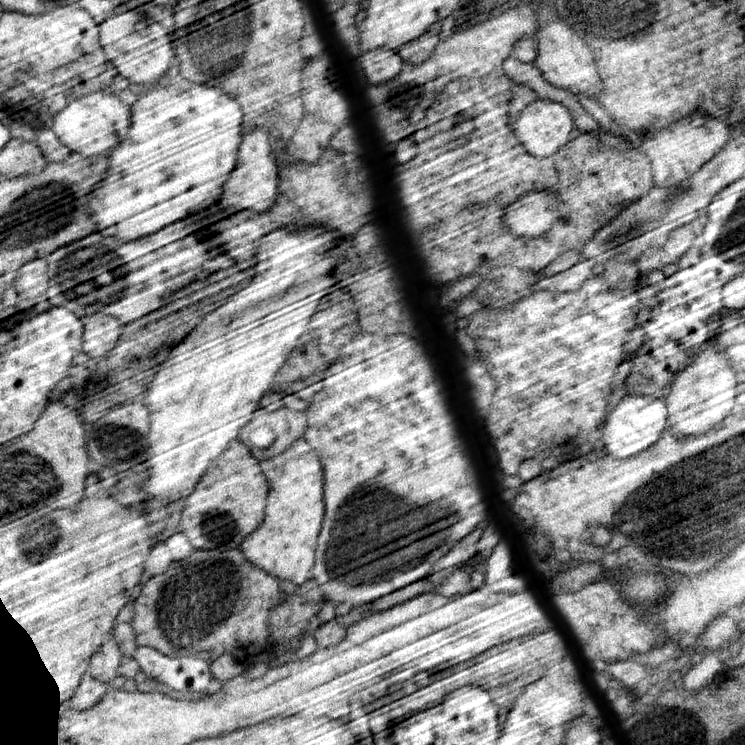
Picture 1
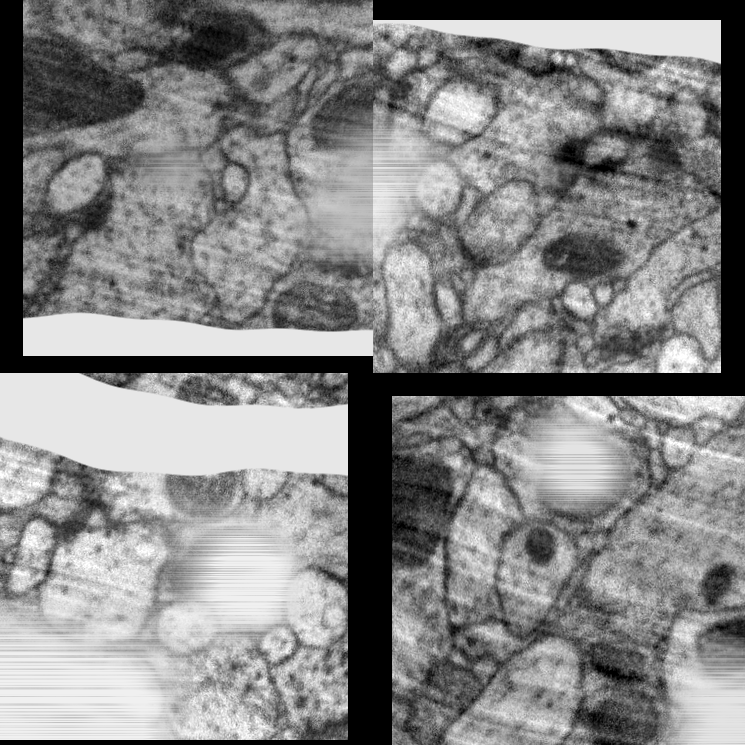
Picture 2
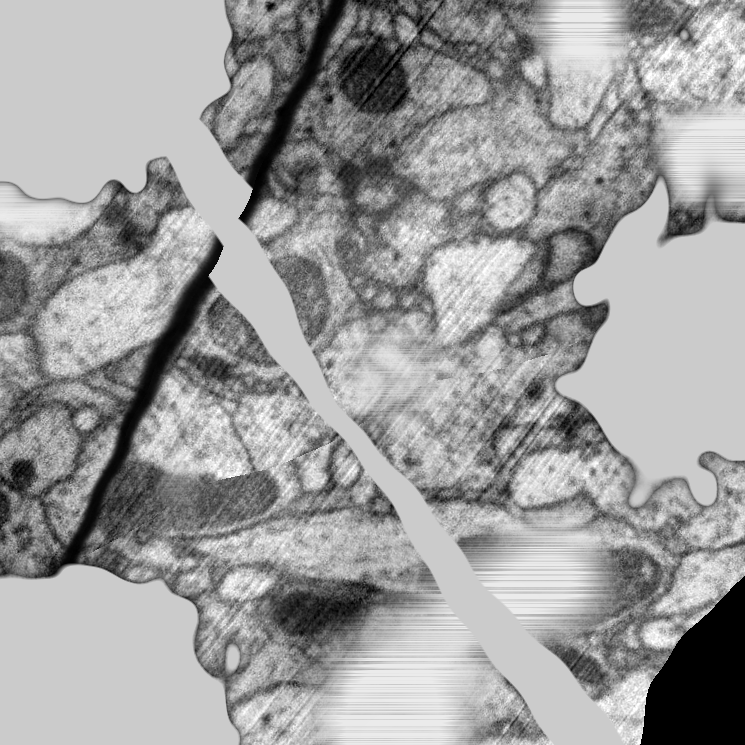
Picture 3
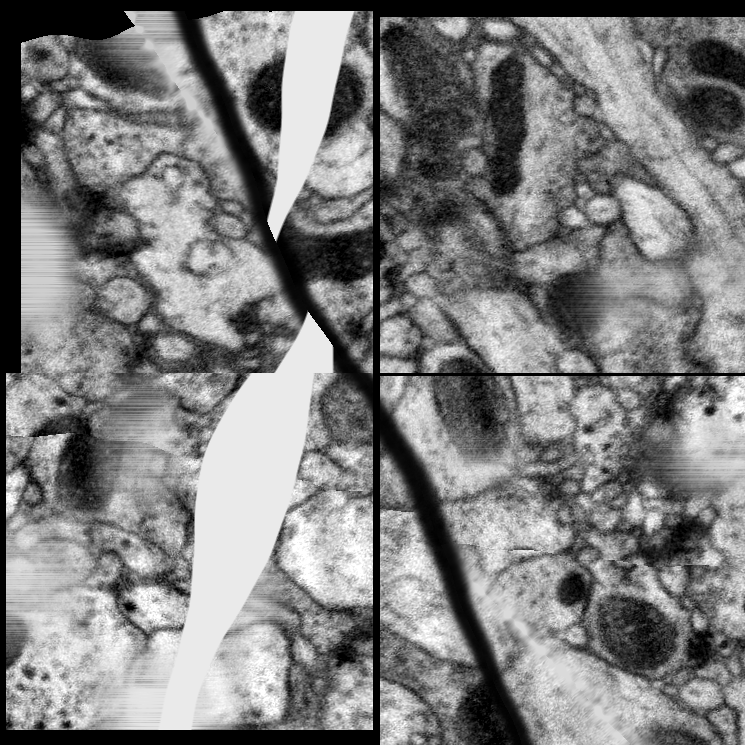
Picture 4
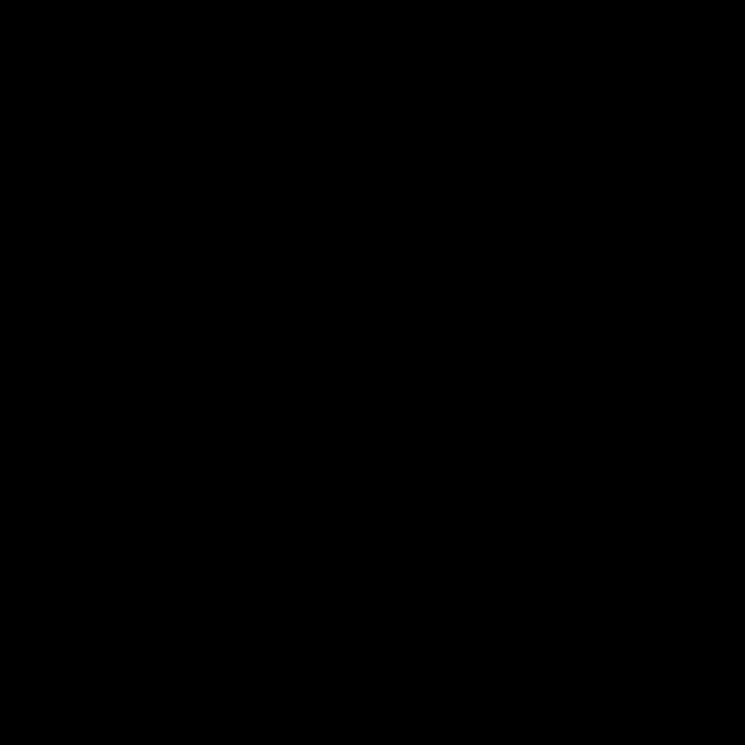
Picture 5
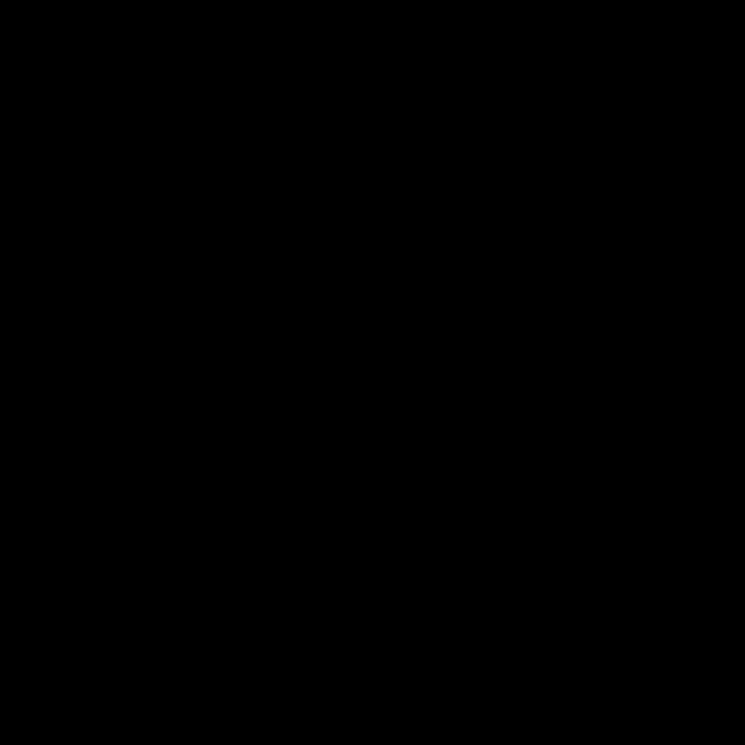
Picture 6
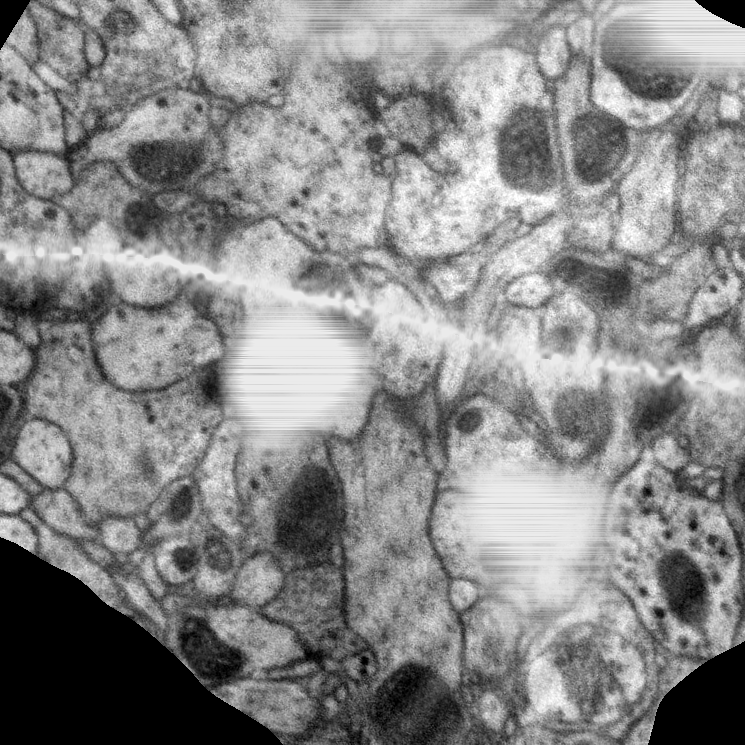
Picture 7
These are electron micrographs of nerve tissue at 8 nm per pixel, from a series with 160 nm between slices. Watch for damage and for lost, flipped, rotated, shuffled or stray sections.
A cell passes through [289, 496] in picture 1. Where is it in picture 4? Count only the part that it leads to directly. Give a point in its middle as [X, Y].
[526, 514]

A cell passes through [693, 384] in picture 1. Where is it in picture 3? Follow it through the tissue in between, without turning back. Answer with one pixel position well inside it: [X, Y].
[572, 513]

